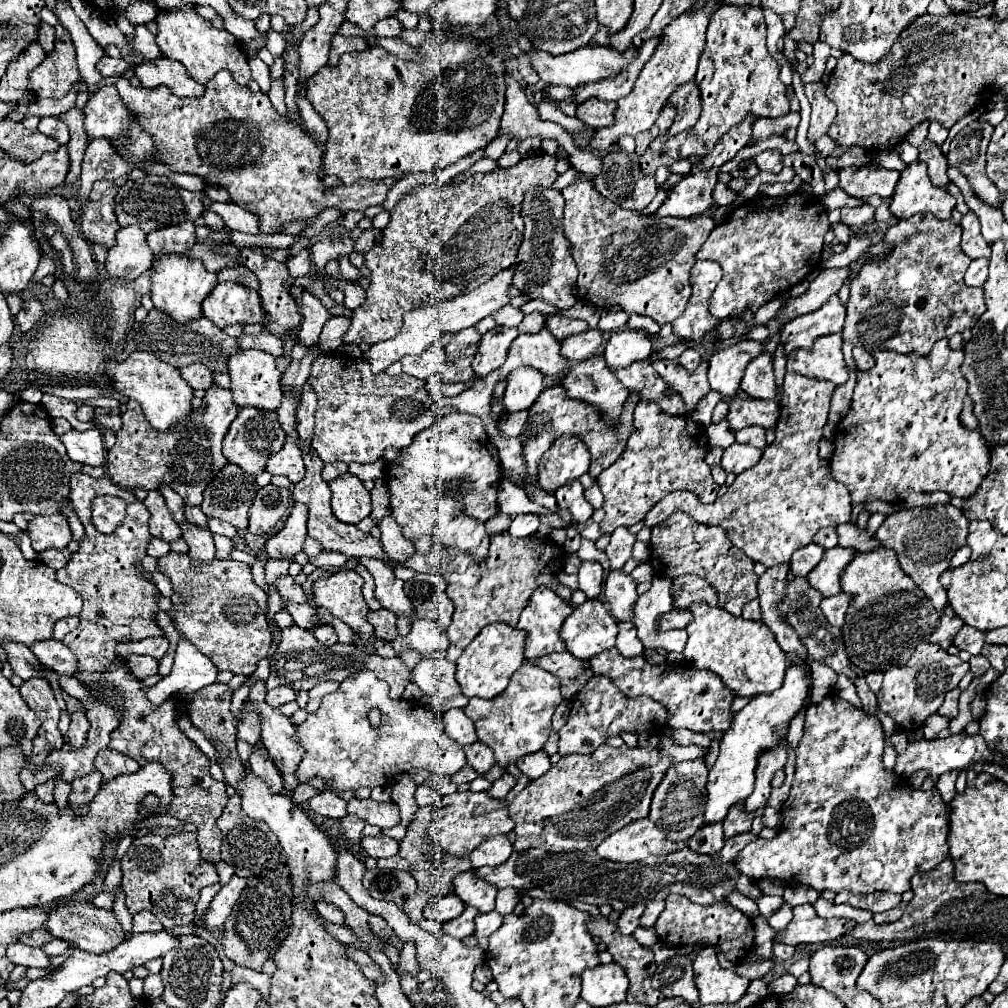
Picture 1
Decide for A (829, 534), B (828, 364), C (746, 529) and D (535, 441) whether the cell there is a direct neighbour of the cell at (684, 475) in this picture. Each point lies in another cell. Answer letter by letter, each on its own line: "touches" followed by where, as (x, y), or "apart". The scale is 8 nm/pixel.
A: apart
B: apart
C: touches (676, 490)
D: touches (625, 445)

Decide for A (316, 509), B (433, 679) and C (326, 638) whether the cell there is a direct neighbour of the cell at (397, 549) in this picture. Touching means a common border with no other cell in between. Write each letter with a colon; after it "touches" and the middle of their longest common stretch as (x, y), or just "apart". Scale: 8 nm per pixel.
A: touches (384, 550)
B: apart
C: apart

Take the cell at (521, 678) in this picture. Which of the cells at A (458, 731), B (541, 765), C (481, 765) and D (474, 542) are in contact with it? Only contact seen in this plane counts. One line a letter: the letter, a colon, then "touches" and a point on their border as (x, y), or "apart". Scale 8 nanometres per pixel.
A: touches (472, 723)
B: touches (528, 753)
C: touches (489, 748)
D: apart

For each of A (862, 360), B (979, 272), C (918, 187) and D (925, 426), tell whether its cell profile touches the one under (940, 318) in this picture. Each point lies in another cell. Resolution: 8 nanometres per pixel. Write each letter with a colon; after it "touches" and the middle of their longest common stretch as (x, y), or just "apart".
A: touches (864, 348)
B: touches (965, 281)
C: touches (926, 211)
D: touches (912, 352)

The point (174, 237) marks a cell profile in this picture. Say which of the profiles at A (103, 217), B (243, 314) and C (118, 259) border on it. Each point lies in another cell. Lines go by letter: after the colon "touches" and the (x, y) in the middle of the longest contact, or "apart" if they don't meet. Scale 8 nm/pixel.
A: apart
B: apart
C: touches (149, 245)

